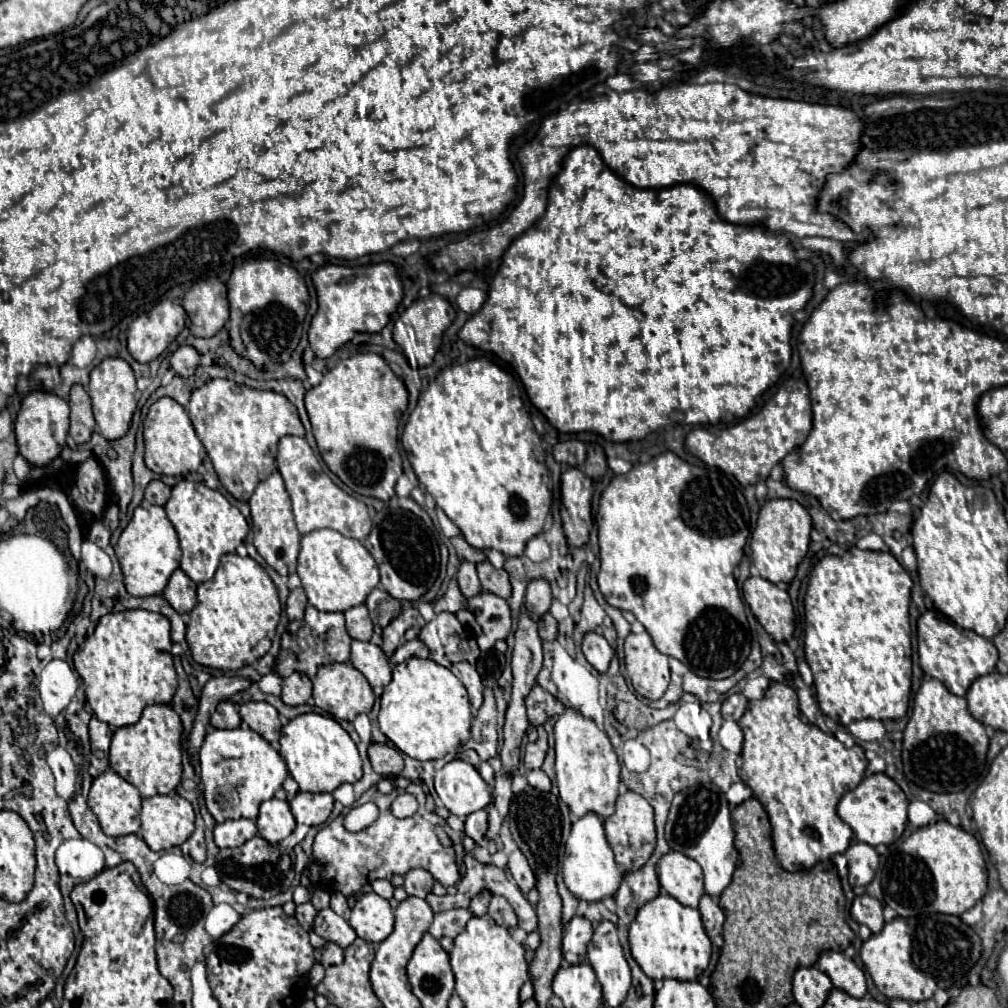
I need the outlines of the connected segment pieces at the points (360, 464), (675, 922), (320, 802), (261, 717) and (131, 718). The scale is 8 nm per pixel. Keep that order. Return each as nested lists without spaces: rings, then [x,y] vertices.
[[[357,353],[345,361],[339,361],[329,369],[321,383],[305,393],[305,407],[317,439],[319,453],[327,467],[355,493],[371,495],[381,501],[395,497],[395,483],[401,471],[401,455],[397,449],[397,427],[403,411],[407,409],[405,383],[391,371],[385,359],[377,353]]]
[[[667,893],[657,895],[639,909],[635,923],[631,923],[629,929],[629,947],[637,965],[653,981],[695,981],[707,969],[711,957],[711,941],[703,929],[699,911],[681,905]]]
[[[299,791],[291,801],[291,811],[297,823],[305,825],[323,825],[333,809],[333,795],[331,793],[303,793]]]
[[[249,701],[243,703],[241,709],[241,719],[253,729],[257,731],[261,737],[265,737],[269,743],[277,743],[279,735],[281,735],[281,723],[279,723],[279,713],[273,705],[269,705],[267,701]]]
[[[129,609],[103,615],[95,631],[77,649],[73,663],[83,679],[93,715],[109,727],[137,723],[147,705],[171,703],[177,689],[171,655],[171,623],[161,613]]]

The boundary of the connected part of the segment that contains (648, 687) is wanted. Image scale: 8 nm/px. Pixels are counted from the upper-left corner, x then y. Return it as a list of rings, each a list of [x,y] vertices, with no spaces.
[[[629,633],[625,639],[625,669],[635,691],[647,699],[659,699],[669,685],[667,655],[657,651],[647,633]]]

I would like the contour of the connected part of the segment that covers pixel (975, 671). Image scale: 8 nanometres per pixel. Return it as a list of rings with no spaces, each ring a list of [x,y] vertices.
[[[935,609],[925,611],[917,619],[917,651],[921,669],[929,677],[939,679],[955,695],[965,695],[969,685],[977,677],[991,673],[997,665],[997,649],[989,639],[977,635],[975,631],[957,629],[949,619],[941,617],[941,613]]]

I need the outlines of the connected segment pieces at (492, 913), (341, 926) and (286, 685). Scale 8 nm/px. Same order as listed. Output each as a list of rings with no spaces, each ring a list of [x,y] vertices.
[[[493,895],[491,903],[489,903],[489,917],[491,917],[497,925],[501,925],[501,927],[505,927],[505,929],[517,927],[517,915],[515,915],[515,911],[511,909],[511,905],[509,905],[509,901],[507,901],[505,897]]]
[[[329,907],[321,909],[317,913],[315,923],[313,923],[313,931],[317,935],[321,935],[325,941],[333,941],[333,943],[337,943],[343,949],[349,947],[355,941],[355,937],[357,937],[353,927]]]
[[[293,673],[283,679],[283,703],[287,705],[303,705],[311,699],[311,679],[303,673]]]

